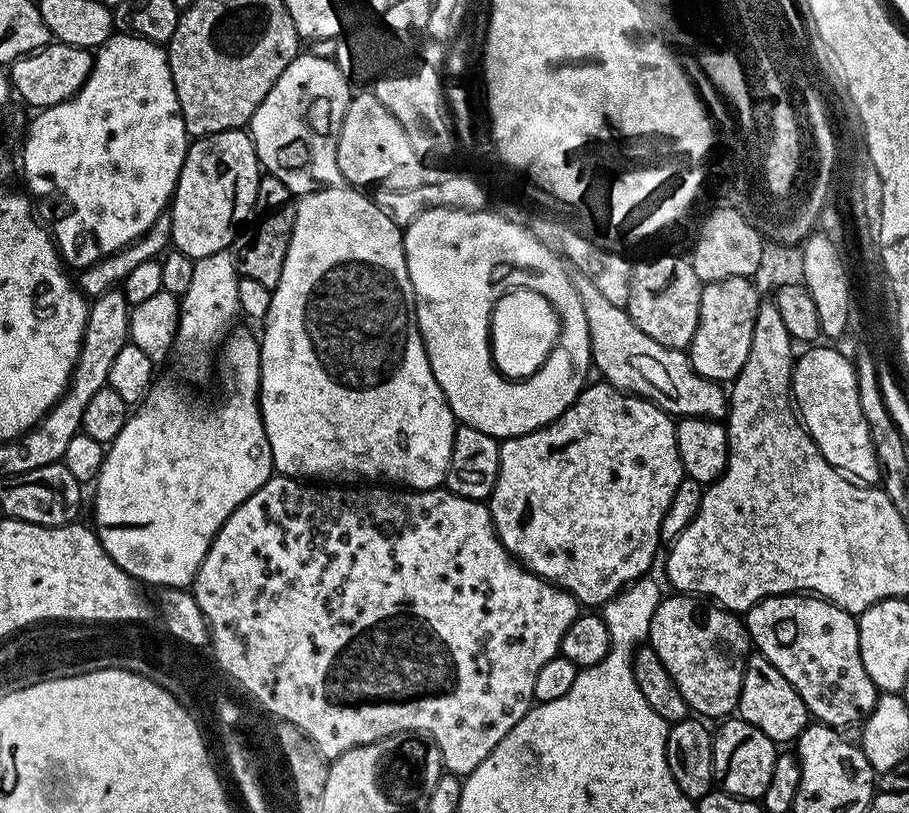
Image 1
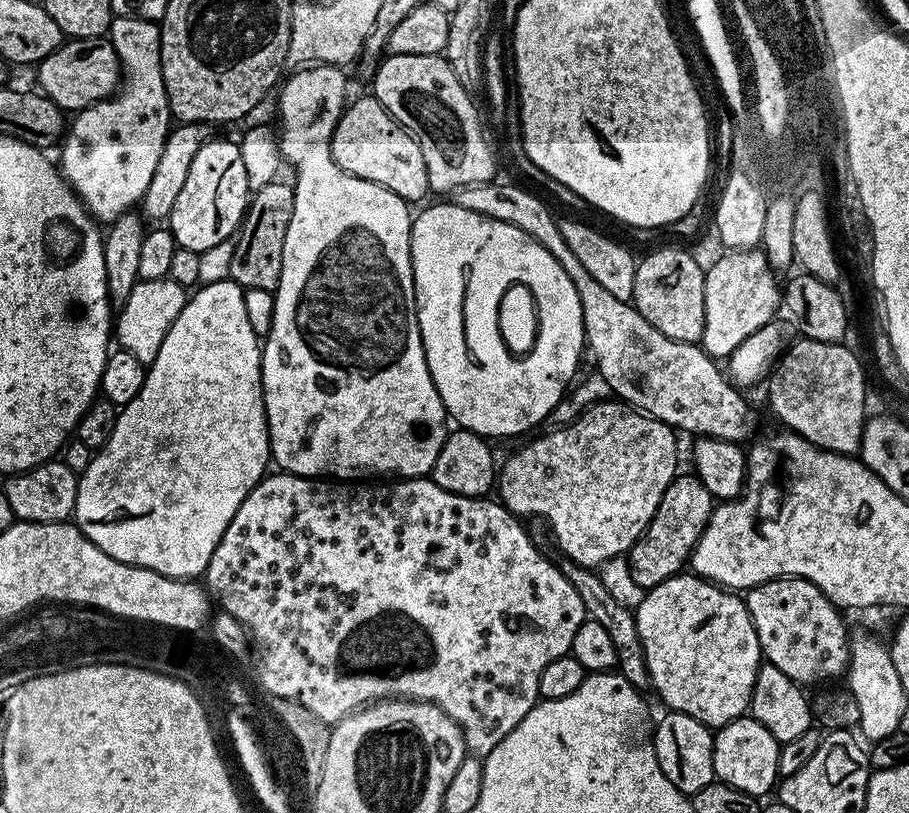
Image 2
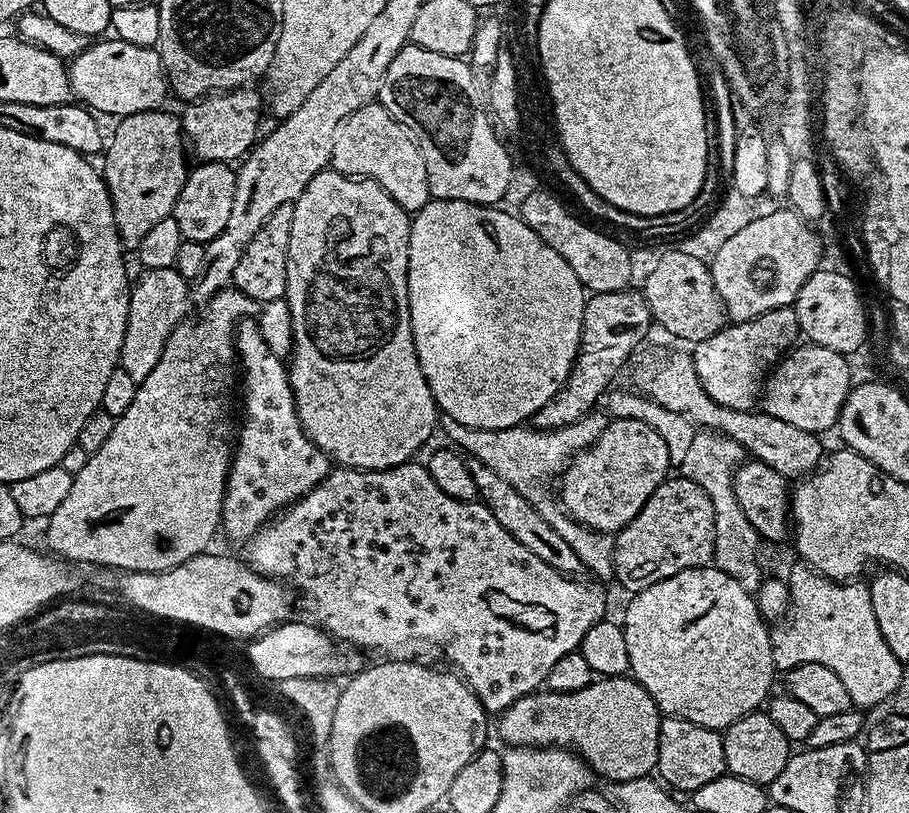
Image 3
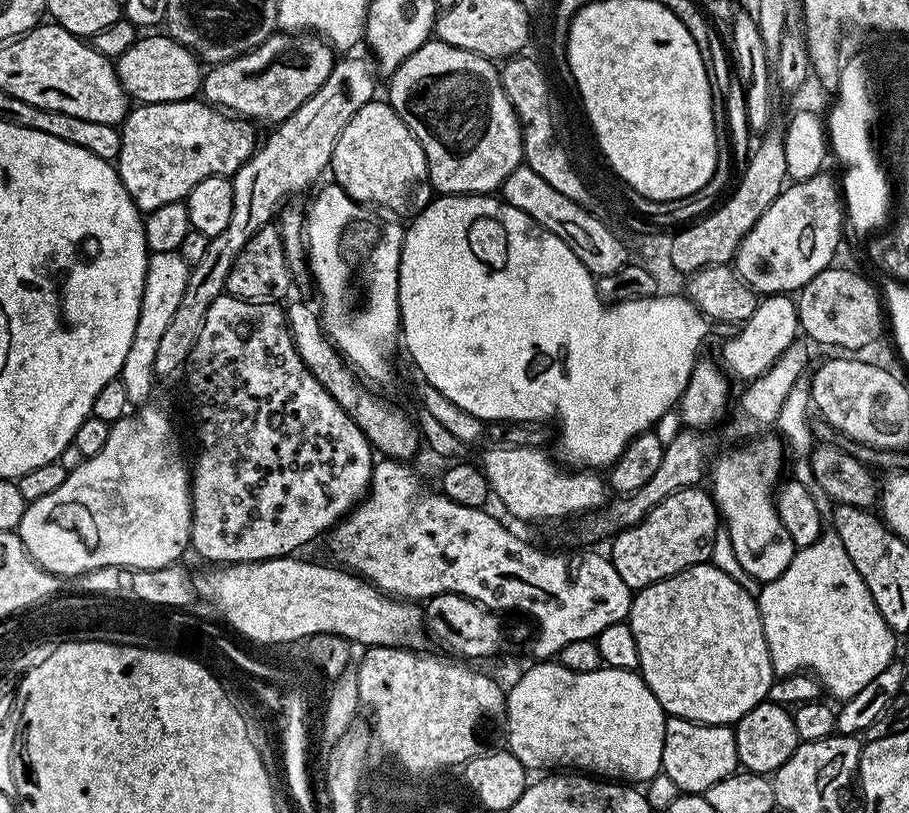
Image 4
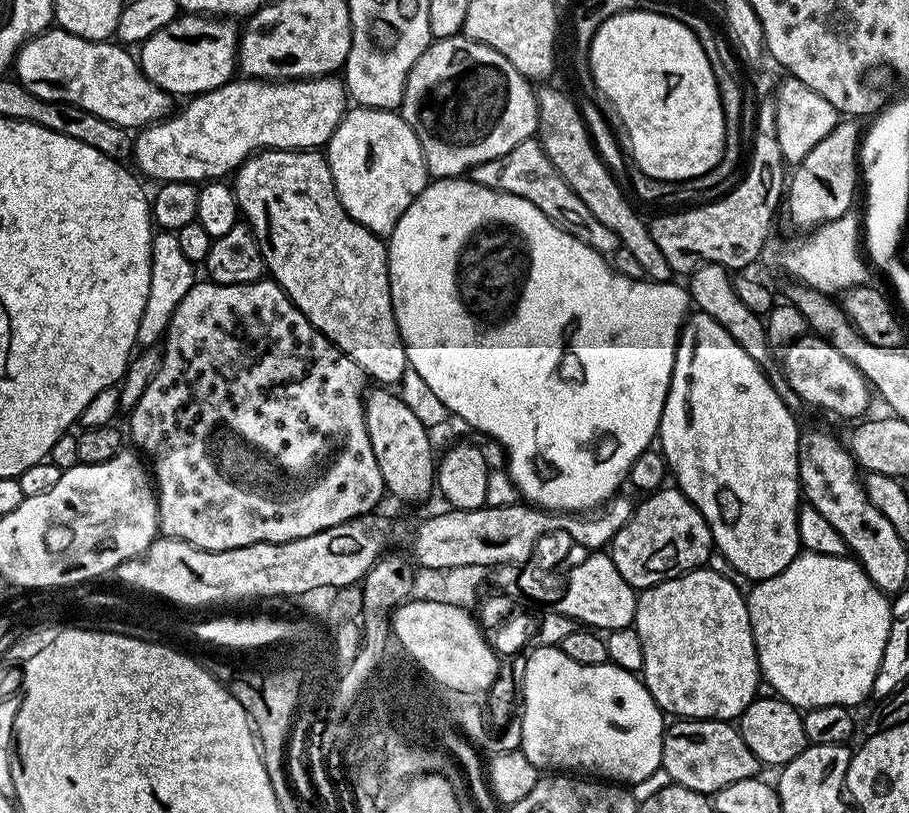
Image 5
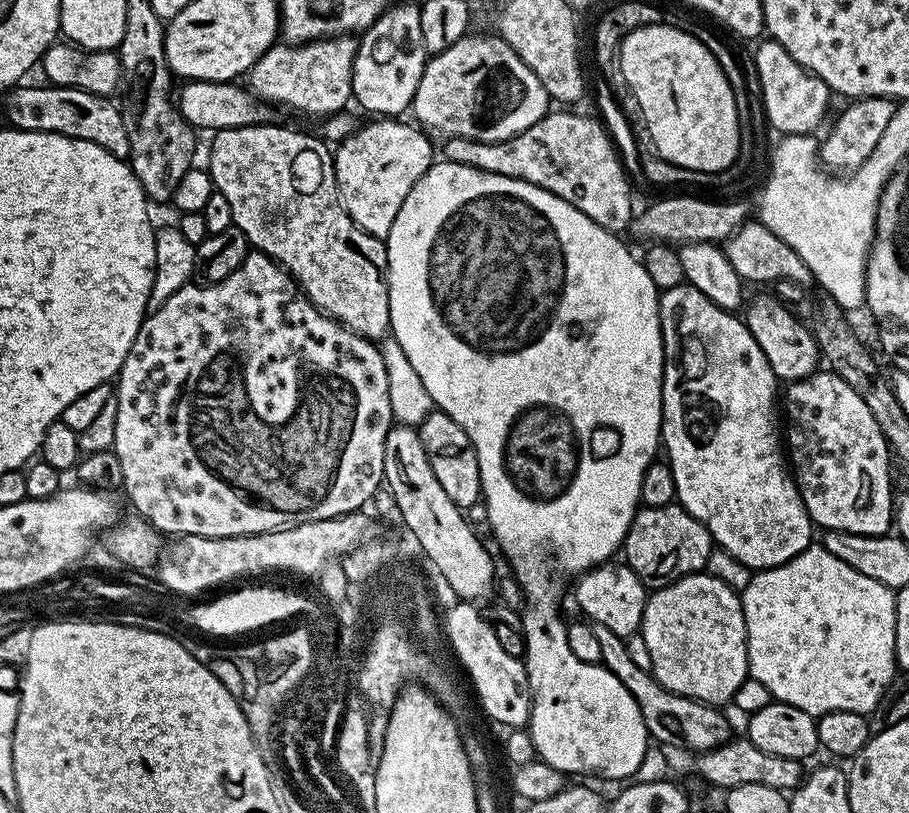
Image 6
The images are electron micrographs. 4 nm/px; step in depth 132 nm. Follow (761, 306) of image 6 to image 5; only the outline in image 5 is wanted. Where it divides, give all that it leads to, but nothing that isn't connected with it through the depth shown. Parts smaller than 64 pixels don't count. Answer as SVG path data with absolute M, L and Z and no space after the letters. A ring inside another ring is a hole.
M805 334L793 340L783 352L782 367L785 378L805 405L813 404L816 408L825 408L836 416L860 418L865 415L863 412L867 410L868 403L874 400L873 389L868 379L858 370L858 366L842 358L842 354L834 350L830 341L815 334Z

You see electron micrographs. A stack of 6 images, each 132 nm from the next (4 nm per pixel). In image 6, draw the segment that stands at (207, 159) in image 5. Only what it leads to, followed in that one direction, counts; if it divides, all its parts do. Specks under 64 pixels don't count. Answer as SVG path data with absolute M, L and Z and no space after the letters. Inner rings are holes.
M352 34L311 40L309 44L277 42L267 48L247 73L247 87L259 99L281 109L293 108L304 116L323 118L343 112L349 107L348 100L350 104L353 99L352 63L357 43L357 37Z

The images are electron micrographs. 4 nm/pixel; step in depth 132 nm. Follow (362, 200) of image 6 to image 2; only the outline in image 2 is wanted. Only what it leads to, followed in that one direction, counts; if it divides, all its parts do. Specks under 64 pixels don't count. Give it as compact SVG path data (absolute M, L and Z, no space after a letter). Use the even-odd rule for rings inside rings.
M367 94L347 105L332 135L332 157L343 172L374 182L402 199L415 202L429 195L426 162L410 132L380 105L375 95Z

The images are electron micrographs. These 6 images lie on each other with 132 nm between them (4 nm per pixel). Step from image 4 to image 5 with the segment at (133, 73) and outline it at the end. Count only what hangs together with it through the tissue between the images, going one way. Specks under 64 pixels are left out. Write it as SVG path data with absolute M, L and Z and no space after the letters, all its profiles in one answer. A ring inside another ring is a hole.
M211 14L177 15L139 45L138 63L145 78L176 98L191 98L227 84L238 64L238 28L232 24L231 19Z

